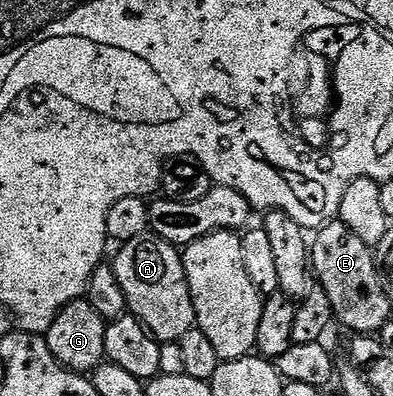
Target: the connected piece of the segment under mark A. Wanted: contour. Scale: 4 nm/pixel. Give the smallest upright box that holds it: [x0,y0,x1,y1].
[113,233,196,343]

